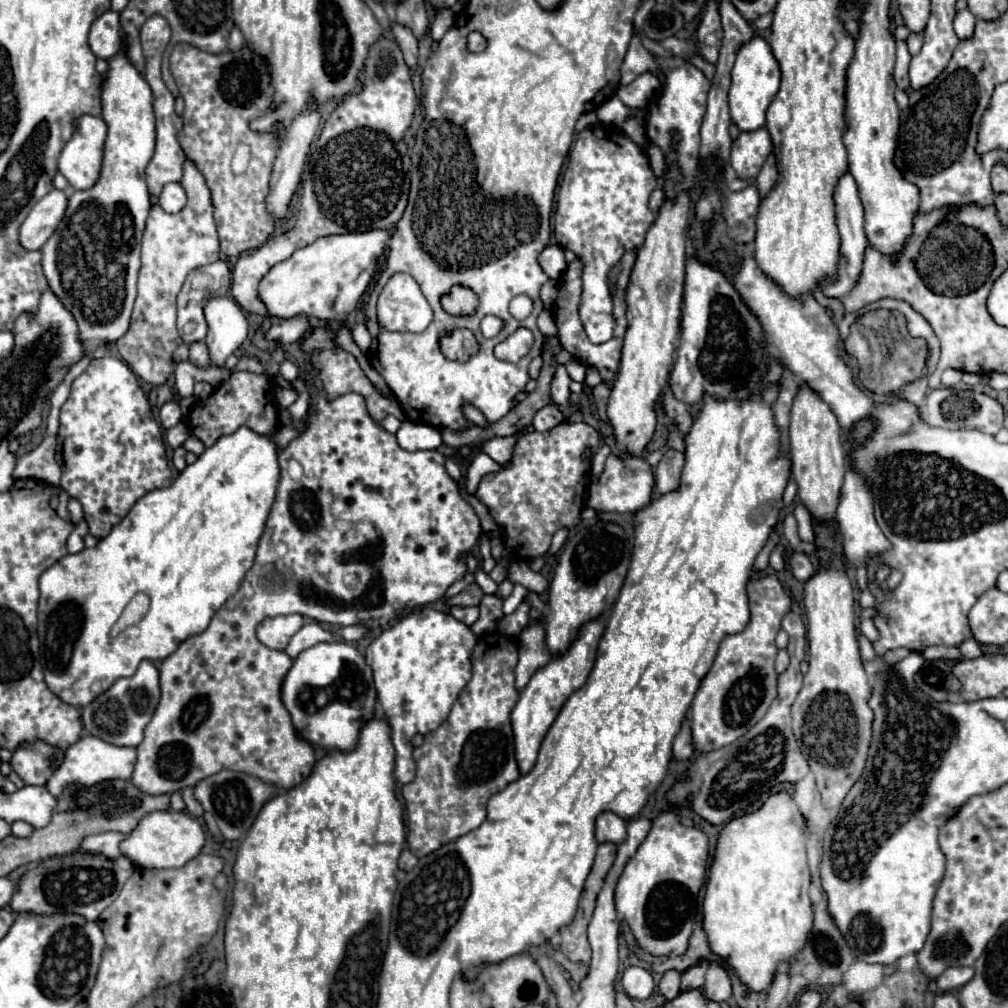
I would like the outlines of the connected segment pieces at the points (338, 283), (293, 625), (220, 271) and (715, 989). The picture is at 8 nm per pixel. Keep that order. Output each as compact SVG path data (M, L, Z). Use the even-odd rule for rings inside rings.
M370 230L370 232L352 232L340 236L318 238L314 244L296 250L288 260L276 264L260 282L258 296L268 308L270 316L278 318L294 318L300 314L318 318L318 320L336 320L342 328L338 330L338 346L356 356L358 364L370 378L374 386L378 386L384 394L390 394L388 386L382 382L382 376L370 366L364 352L354 342L350 330L346 328L346 318L356 310L358 300L366 292L376 268L378 260L386 250L386 242L390 238L388 230Z
M286 614L286 616L276 616L276 618L266 618L256 634L262 644L266 644L272 650L284 650L288 640L302 628L304 618L300 614Z
M224 260L192 270L178 294L178 334L184 344L202 342L206 338L206 322L202 308L210 296L226 296L230 290L230 268Z
M710 962L708 972L706 972L706 984L704 984L704 994L710 1000L728 1000L732 994L732 982L728 968L722 962Z

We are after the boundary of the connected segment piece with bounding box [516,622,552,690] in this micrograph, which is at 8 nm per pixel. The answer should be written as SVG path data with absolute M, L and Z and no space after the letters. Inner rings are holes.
M536 622L528 626L520 634L520 660L516 666L516 688L522 690L526 682L532 678L534 670L542 668L546 662L550 662L552 654L546 648L546 632L544 624Z

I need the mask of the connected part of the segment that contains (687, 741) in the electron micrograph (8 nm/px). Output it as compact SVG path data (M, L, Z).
M686 716L682 722L680 732L674 738L674 746L672 746L674 758L680 762L686 762L694 756L694 744L692 744L692 728L690 728L690 718Z

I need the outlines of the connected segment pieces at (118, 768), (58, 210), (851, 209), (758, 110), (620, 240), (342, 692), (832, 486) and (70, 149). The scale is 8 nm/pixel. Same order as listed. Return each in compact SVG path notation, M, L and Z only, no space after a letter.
M84 736L66 750L62 766L54 772L54 778L50 778L46 788L50 790L52 796L58 796L62 788L66 788L70 782L78 782L82 786L94 786L102 780L116 780L116 778L128 780L134 772L134 764L136 764L136 748L118 748L110 746L108 742L102 742L100 738Z
M56 188L50 190L42 200L38 200L20 226L20 246L26 250L40 250L60 224L66 202L66 194Z
M846 170L840 178L838 178L838 184L834 188L834 202L836 202L836 224L838 224L838 232L840 232L840 262L838 262L838 278L834 284L826 286L824 288L824 294L826 296L832 296L832 298L840 298L842 294L846 294L858 274L860 274L860 268L862 268L862 254L864 254L864 248L868 246L868 240L866 240L866 232L864 232L864 208L862 208L862 202L860 202L860 192L858 192L858 184L854 180L854 176L850 174L850 170Z
M752 36L750 42L746 42L738 56L736 64L732 68L732 86L730 86L730 116L734 124L740 130L756 130L766 124L766 108L772 102L774 94L780 88L780 66L776 56L772 54L770 44L762 36Z
M594 124L576 136L558 190L554 238L560 248L572 250L584 264L580 320L594 344L612 338L616 320L612 316L614 304L608 272L624 252L642 246L644 234L650 222L654 222L654 212L648 208L648 198L654 188L656 176L646 152L624 134L624 130L618 126Z
M320 642L298 654L282 684L282 702L288 708L294 726L308 742L322 744L330 750L352 750L358 740L360 728L376 714L376 690L372 670L364 656L346 642Z
M806 382L800 386L790 410L790 460L798 496L818 520L834 520L840 486L844 478L844 450L840 444L840 424L832 408Z
M84 114L74 122L74 134L58 158L58 172L64 174L64 178L72 184L74 190L86 190L98 180L104 140L106 140L106 122L100 116Z

